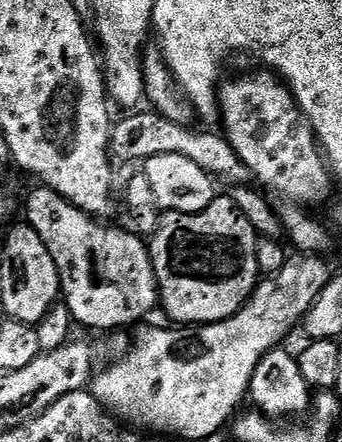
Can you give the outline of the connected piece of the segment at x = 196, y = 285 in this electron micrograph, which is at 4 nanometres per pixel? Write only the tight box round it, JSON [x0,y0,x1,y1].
[148,194,260,326]

